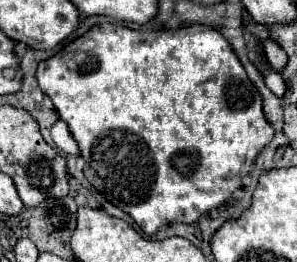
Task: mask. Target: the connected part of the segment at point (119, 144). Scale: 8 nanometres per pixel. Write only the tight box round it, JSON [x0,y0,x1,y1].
[37,23,275,235]

